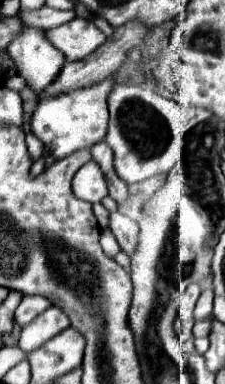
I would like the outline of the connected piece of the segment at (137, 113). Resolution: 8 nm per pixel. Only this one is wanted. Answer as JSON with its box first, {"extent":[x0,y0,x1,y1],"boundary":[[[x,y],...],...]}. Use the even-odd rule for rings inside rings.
{"extent":[104,83,190,185],"boundary":[[[114,83],[112,91],[108,93],[108,109],[110,109],[110,129],[104,141],[114,151],[116,173],[128,185],[170,171],[182,159],[186,143],[186,123],[190,119],[188,113],[176,101],[166,99],[156,91],[140,85]]]}

